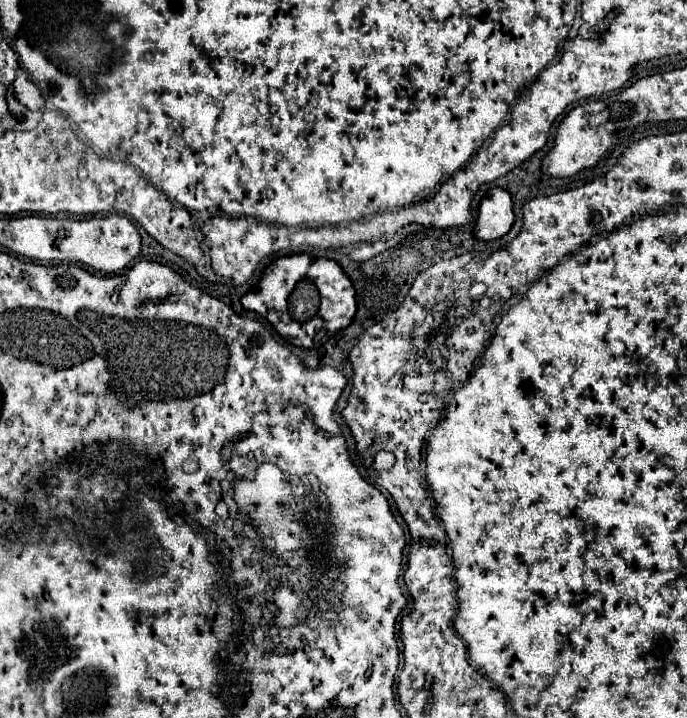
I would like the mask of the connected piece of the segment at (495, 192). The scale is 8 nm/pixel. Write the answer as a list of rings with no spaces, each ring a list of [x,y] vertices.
[[[491,188],[479,204],[473,234],[479,240],[497,240],[505,236],[513,224],[513,202],[507,190]]]

